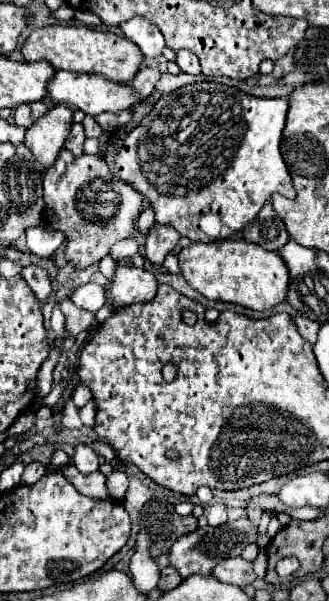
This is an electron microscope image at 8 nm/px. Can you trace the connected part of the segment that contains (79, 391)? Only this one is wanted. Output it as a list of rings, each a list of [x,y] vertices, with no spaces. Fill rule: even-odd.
[[[76,385],[74,393],[72,393],[72,401],[74,401],[74,405],[76,405],[76,407],[84,407],[90,399],[92,399],[90,389],[88,389],[86,385]]]

